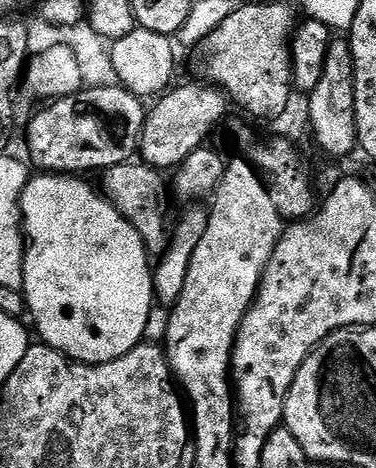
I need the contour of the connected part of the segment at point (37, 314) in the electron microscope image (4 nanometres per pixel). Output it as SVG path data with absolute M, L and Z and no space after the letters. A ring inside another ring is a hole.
M34 174L31 175L30 181L26 183L26 189L22 191L22 199L20 201L22 205L22 231L25 239L28 241L26 244L26 257L24 258L24 282L20 289L23 296L26 297L26 306L28 309L29 319L34 319L34 324L38 327L41 343L48 345L50 348L56 349L57 352L63 352L69 358L69 360L77 360L80 364L103 364L104 362L112 362L116 358L120 358L124 354L128 354L136 345L143 343L144 337L142 336L146 332L146 327L150 324L150 307L155 307L156 301L154 298L154 274L152 271L152 260L146 250L146 244L140 238L140 234L135 230L133 226L124 218L124 214L120 214L120 210L116 210L102 195L101 191L97 187L94 188L89 184L89 179L79 178L74 174Z

